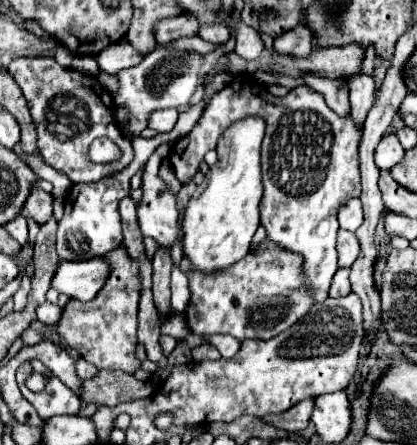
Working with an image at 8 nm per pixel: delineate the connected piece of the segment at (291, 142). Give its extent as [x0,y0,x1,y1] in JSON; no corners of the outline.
[170,76,362,302]

